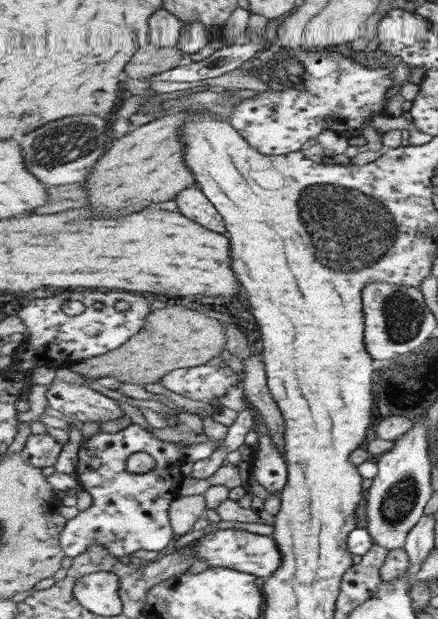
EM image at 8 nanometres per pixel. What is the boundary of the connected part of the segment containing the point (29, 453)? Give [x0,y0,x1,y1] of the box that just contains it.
[22,433,63,467]

